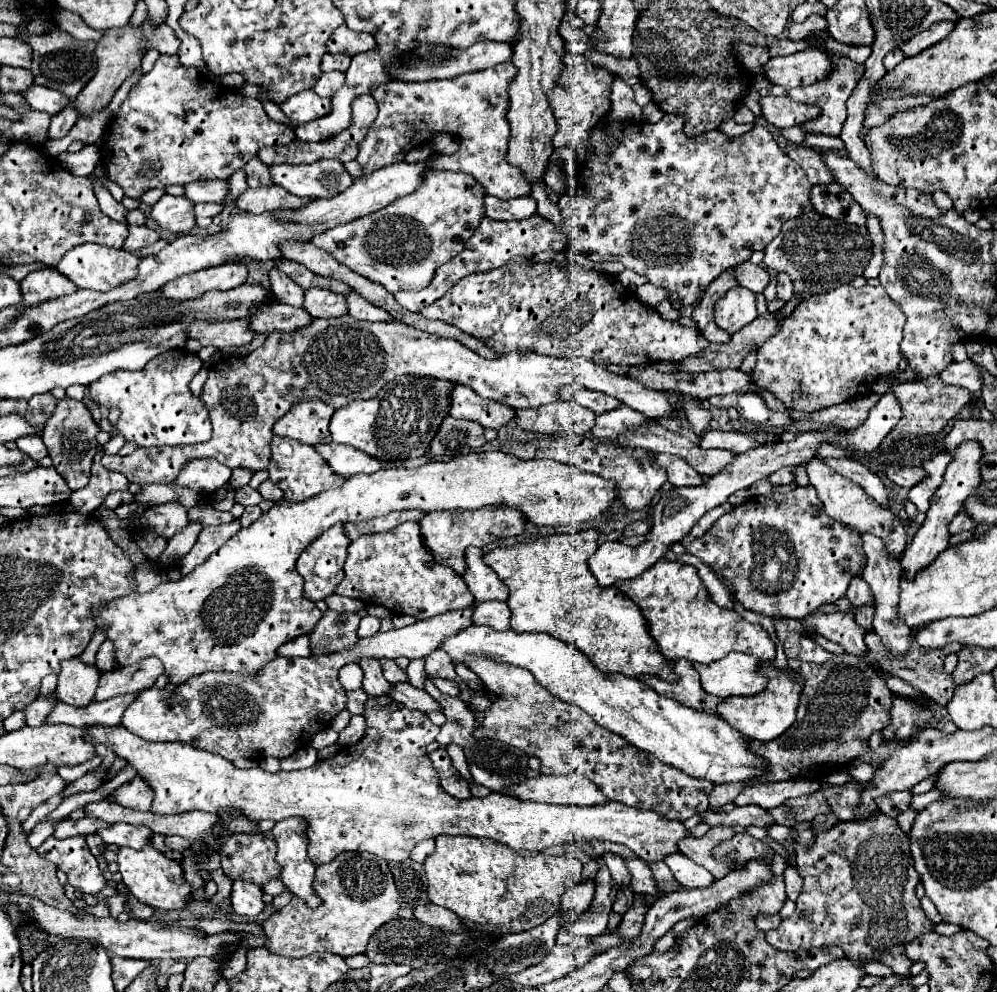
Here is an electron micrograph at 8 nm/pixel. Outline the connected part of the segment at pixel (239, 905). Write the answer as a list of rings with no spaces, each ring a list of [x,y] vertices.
[[[235,881],[233,891],[231,891],[231,901],[233,901],[233,911],[243,917],[257,917],[263,909],[263,891],[255,883],[247,881]]]

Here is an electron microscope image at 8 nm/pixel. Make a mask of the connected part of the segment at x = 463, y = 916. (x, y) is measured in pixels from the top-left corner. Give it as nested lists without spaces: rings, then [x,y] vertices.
[[[441,835],[435,839],[435,851],[425,859],[425,875],[427,875],[427,897],[431,903],[451,909],[465,929],[475,929],[483,933],[521,933],[529,931],[559,911],[561,895],[581,883],[581,861],[569,855],[543,855],[537,851],[513,851],[501,843],[479,837],[449,837]]]

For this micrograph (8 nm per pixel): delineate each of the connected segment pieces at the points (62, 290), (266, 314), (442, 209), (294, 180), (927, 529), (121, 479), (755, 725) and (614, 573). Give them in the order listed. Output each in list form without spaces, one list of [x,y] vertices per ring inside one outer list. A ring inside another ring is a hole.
[[[41,269],[29,273],[21,281],[21,291],[23,291],[23,303],[27,307],[35,307],[37,303],[69,295],[71,291],[77,291],[77,287],[69,279],[65,279],[59,271]]]
[[[283,303],[263,305],[255,311],[255,315],[251,315],[251,327],[257,333],[289,333],[307,327],[309,323],[313,323],[313,317],[309,317],[303,307],[291,307]]]
[[[427,171],[421,187],[373,215],[333,227],[313,237],[313,245],[331,253],[351,271],[397,293],[405,289],[419,291],[429,285],[435,269],[463,251],[477,223],[485,217],[485,189],[473,175],[451,171]]]
[[[321,159],[311,165],[273,165],[271,177],[275,185],[285,187],[293,195],[313,199],[329,199],[353,183],[337,159]]]
[[[965,441],[961,443],[961,447],[957,447],[957,451],[953,453],[953,461],[949,463],[945,475],[943,475],[943,483],[941,487],[935,491],[935,497],[931,497],[931,507],[927,511],[927,519],[925,523],[919,527],[913,543],[909,545],[909,549],[905,549],[903,557],[899,559],[901,563],[901,571],[905,575],[905,579],[913,579],[913,575],[917,575],[917,571],[923,571],[927,565],[933,563],[933,559],[945,551],[949,547],[949,531],[947,525],[951,523],[951,519],[961,511],[963,501],[977,489],[977,485],[981,483],[981,469],[979,469],[979,461],[981,461],[981,445],[979,443],[971,443]]]
[[[93,463],[91,481],[87,487],[73,491],[69,499],[69,509],[81,515],[93,515],[95,509],[105,501],[105,497],[113,491],[123,491],[129,487],[129,481],[123,473],[109,471],[101,463]]]
[[[761,663],[761,671],[769,679],[767,681],[767,689],[763,693],[753,695],[753,697],[729,697],[717,707],[717,713],[733,729],[741,731],[749,739],[773,741],[773,739],[781,737],[791,727],[791,723],[795,721],[795,711],[797,711],[797,705],[799,705],[799,695],[801,695],[803,685],[793,681],[789,677],[789,673],[779,671],[771,663]]]
[[[825,427],[823,431],[807,431],[807,433],[799,433],[795,441],[789,443],[775,443],[775,445],[765,445],[765,447],[755,447],[753,451],[745,451],[741,455],[735,455],[733,463],[729,463],[729,467],[725,467],[725,471],[719,471],[717,475],[709,477],[707,485],[699,485],[699,487],[679,487],[679,489],[671,489],[669,493],[663,493],[659,503],[653,509],[653,527],[651,531],[645,535],[645,541],[639,547],[629,547],[629,545],[621,545],[619,541],[607,541],[603,545],[599,545],[599,549],[589,557],[589,569],[591,573],[597,577],[601,587],[611,587],[615,585],[615,581],[627,581],[633,579],[637,575],[641,575],[645,569],[649,569],[651,565],[655,565],[655,561],[659,561],[673,543],[681,541],[691,527],[713,507],[721,505],[727,501],[727,497],[739,489],[749,489],[755,481],[769,477],[771,473],[775,473],[781,467],[791,467],[791,465],[801,465],[801,463],[809,463],[815,455],[817,455],[817,445],[827,441],[827,443],[837,443],[837,433],[841,431],[841,427]]]

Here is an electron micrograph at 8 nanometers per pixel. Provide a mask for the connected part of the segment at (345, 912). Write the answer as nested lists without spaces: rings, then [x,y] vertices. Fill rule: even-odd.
[[[353,851],[353,853],[341,853],[337,859],[333,859],[327,865],[319,865],[315,871],[315,881],[313,881],[315,893],[323,899],[321,907],[317,909],[307,909],[305,903],[297,897],[291,899],[289,905],[281,909],[281,913],[271,915],[265,923],[265,945],[269,951],[283,955],[283,957],[305,957],[317,951],[329,951],[341,957],[351,957],[357,953],[363,953],[367,947],[369,937],[387,921],[391,921],[397,915],[399,909],[399,893],[393,883],[393,875],[387,867],[385,859],[377,859],[373,853],[365,851]]]

